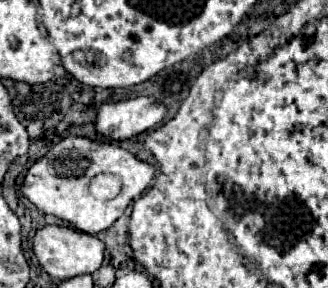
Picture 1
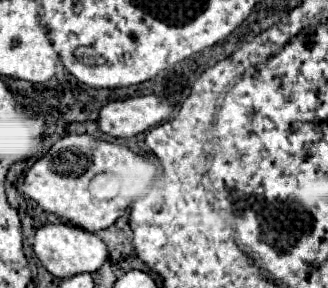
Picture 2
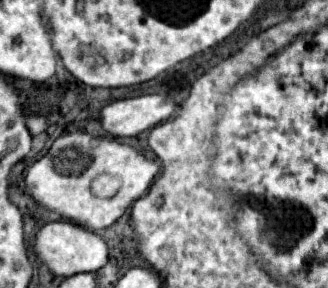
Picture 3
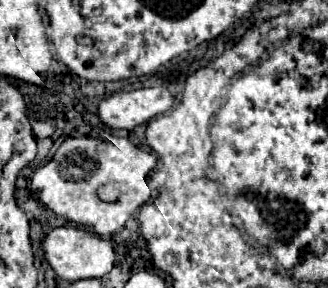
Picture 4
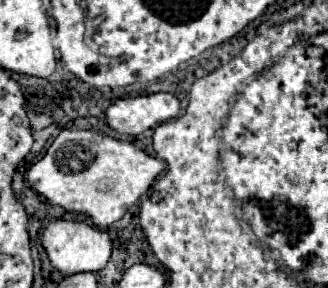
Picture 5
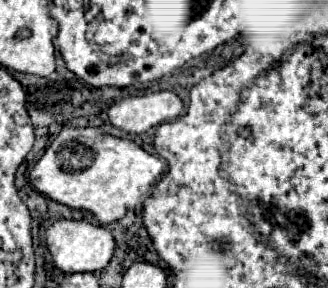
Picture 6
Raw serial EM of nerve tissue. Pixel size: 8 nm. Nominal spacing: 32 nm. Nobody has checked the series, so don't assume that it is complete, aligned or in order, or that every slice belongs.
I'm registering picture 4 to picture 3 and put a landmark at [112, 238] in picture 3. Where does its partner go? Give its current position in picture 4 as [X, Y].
[117, 244]

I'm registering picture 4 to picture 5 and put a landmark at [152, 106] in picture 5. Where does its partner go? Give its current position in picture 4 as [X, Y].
[147, 100]

